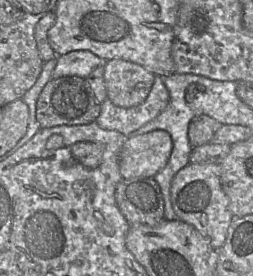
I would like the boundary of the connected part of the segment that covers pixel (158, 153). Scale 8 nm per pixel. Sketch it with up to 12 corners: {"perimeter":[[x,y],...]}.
{"perimeter":[[164,130],[127,136],[122,178],[154,177],[168,163]]}

